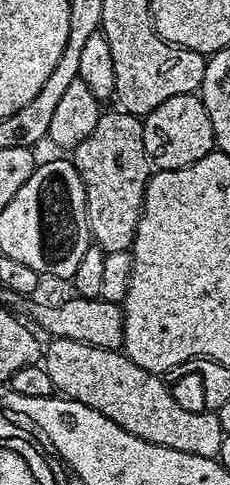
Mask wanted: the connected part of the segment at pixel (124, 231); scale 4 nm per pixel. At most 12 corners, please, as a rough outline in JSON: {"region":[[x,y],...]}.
{"region":[[101,113],[70,154],[89,239],[131,251],[150,177],[143,121]]}

